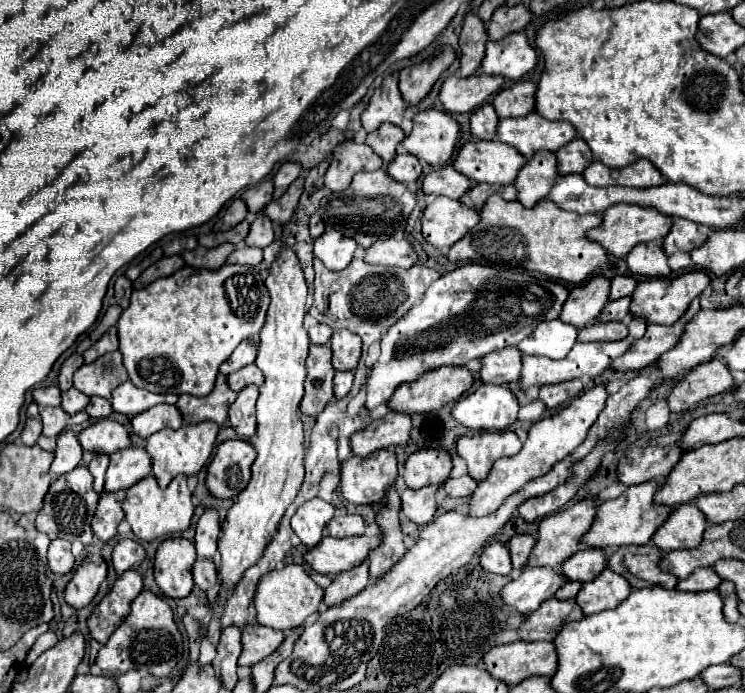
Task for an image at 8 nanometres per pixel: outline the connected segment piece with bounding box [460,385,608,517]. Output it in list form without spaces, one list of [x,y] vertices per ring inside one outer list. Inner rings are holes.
[[[594,385],[586,393],[578,395],[576,399],[572,399],[572,403],[568,407],[564,407],[560,413],[550,415],[550,417],[534,423],[530,427],[530,433],[528,433],[528,439],[526,439],[522,451],[518,455],[514,455],[514,457],[498,459],[494,463],[494,467],[490,469],[488,477],[478,483],[478,487],[472,493],[472,497],[468,499],[466,507],[460,509],[460,511],[470,515],[470,517],[490,515],[504,503],[504,499],[508,499],[510,495],[514,495],[520,489],[524,489],[524,485],[528,481],[550,473],[556,463],[560,463],[564,457],[574,453],[574,449],[586,441],[590,427],[594,425],[594,421],[598,419],[600,411],[606,405],[606,399],[608,399],[606,385]]]

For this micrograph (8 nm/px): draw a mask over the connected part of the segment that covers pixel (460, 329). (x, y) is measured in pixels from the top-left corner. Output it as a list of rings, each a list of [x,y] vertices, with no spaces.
[[[470,263],[442,275],[438,281],[434,281],[432,287],[428,287],[424,299],[418,305],[414,305],[402,319],[398,319],[382,337],[380,357],[374,363],[372,373],[368,377],[364,409],[374,411],[378,405],[388,403],[398,385],[416,381],[426,371],[434,371],[442,365],[464,365],[470,359],[484,357],[508,345],[518,345],[524,337],[528,337],[534,331],[534,327],[540,321],[550,321],[560,315],[562,305],[568,299],[566,293],[568,287],[558,281],[552,281],[550,277],[536,275],[536,273],[532,275],[532,273],[500,271],[478,263]]]

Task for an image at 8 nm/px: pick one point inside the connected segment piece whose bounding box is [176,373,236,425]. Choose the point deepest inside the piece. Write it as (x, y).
(214, 407)

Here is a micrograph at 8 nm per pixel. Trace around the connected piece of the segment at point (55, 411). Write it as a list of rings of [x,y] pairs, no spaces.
[[[44,407],[40,415],[42,415],[42,423],[44,423],[42,435],[46,435],[46,437],[56,437],[68,427],[70,415],[64,413],[62,407]]]

